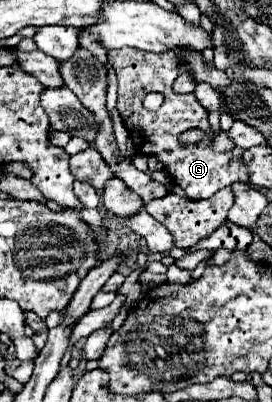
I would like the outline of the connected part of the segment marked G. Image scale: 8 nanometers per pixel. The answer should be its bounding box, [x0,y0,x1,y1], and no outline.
[109,48,249,200]

